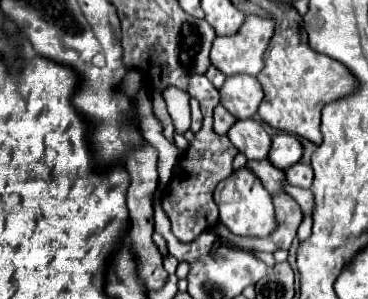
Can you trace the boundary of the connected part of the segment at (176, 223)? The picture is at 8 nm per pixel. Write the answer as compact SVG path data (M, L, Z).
M191 75L189 79L189 95L193 95L201 103L203 113L203 127L195 133L193 141L189 141L187 151L179 157L175 169L173 169L173 185L167 185L163 191L163 209L167 211L173 233L179 241L191 243L197 239L203 231L209 231L217 225L217 205L213 201L213 189L219 181L227 179L233 173L233 159L239 153L229 137L217 135L213 131L213 109L219 105L219 91L213 87L213 83L205 75Z

